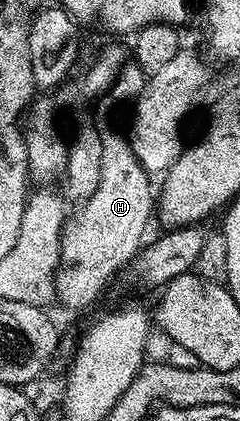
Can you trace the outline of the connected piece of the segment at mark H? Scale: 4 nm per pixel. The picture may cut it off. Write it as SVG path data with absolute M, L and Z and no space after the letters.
M106 126L100 128L102 138L102 182L90 198L79 205L76 213L69 215L64 222L64 237L60 247L60 265L56 271L56 298L68 308L88 308L104 292L104 287L112 280L112 275L128 267L145 243L144 231L148 219L154 216L154 184L150 175L139 164L131 150L129 137L122 131L115 132Z

